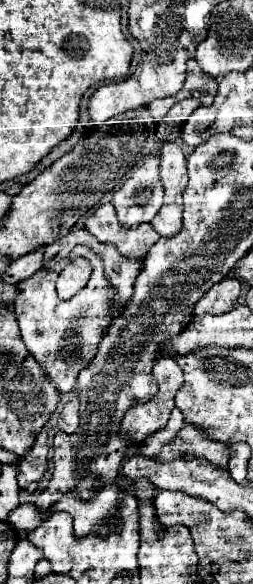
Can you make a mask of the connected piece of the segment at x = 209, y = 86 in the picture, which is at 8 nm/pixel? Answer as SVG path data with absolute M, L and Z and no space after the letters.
M191 62L191 66L187 68L187 80L185 80L183 88L173 98L167 98L167 108L171 108L175 102L179 102L183 98L195 98L203 106L209 106L215 98L215 92L217 92L217 80L207 76L205 72L201 72L197 62Z

